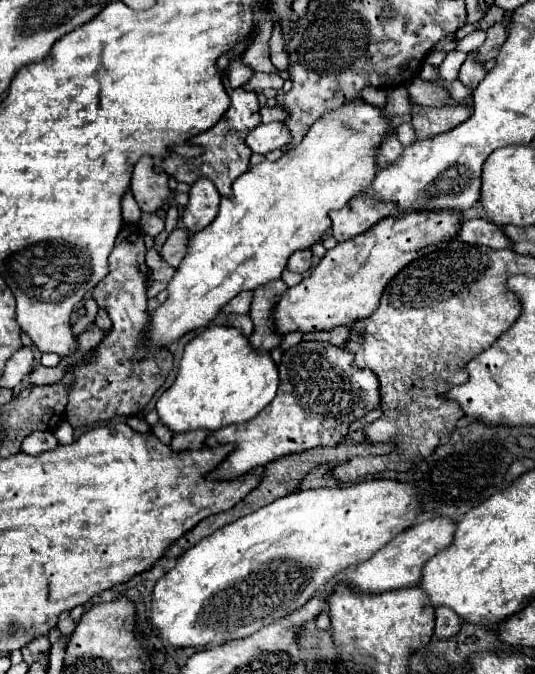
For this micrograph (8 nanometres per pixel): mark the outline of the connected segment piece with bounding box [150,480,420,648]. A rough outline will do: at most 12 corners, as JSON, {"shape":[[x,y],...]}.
{"shape":[[394,480],[288,494],[152,592],[176,648],[244,638],[420,514]]}

